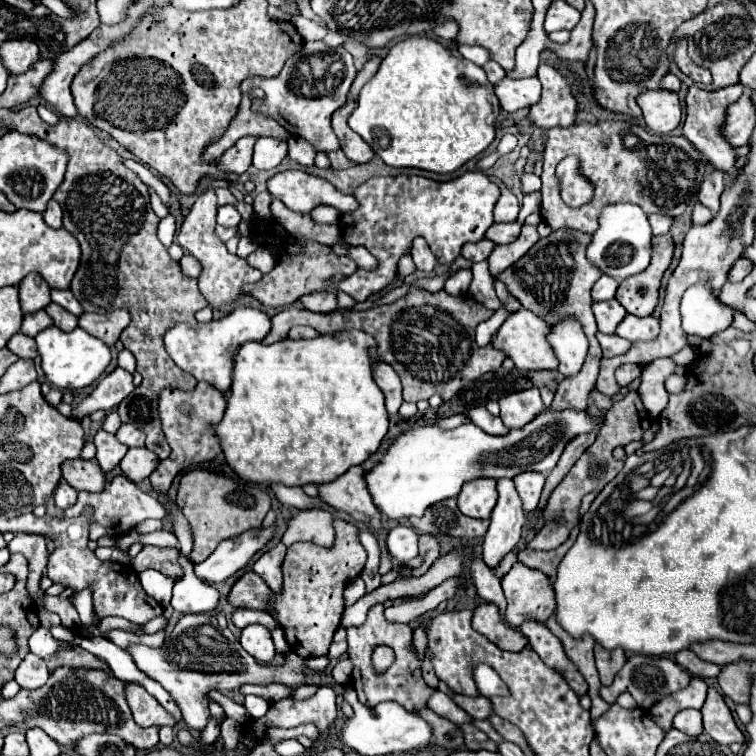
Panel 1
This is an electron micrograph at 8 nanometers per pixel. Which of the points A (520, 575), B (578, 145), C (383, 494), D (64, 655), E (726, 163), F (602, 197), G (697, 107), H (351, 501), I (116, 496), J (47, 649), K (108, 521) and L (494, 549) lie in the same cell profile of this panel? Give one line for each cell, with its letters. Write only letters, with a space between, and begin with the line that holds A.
A
B F
C
D
E G
H
I K
J
L

